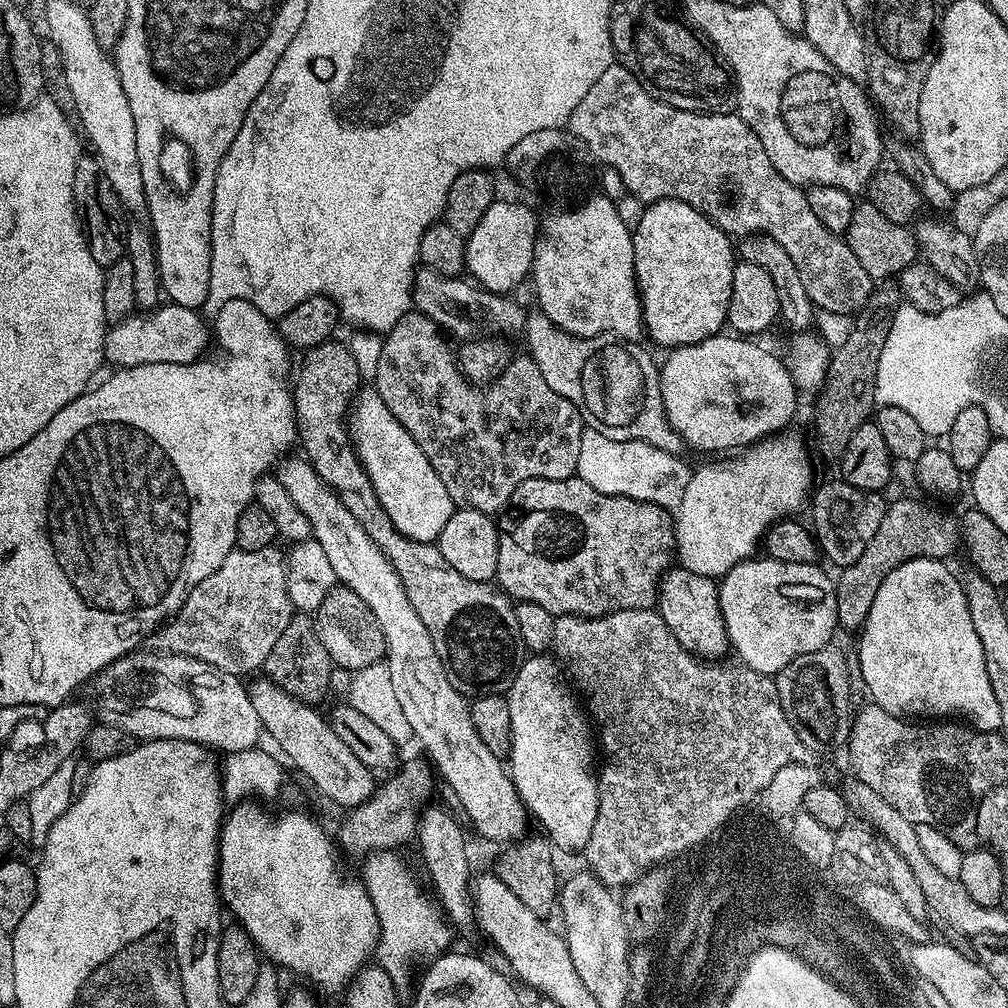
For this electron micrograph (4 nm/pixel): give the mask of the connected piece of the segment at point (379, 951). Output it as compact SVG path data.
M378 852L375 853L375 860L376 869L372 872L372 881L369 879L366 884L380 923L380 942L376 946L374 956L386 974L395 982L400 982L407 974L411 960L416 960L419 956L435 958L449 951L451 944L448 943L452 938L448 934L449 925L441 909L433 903L430 896L428 901L427 894L412 877L411 870L396 854Z

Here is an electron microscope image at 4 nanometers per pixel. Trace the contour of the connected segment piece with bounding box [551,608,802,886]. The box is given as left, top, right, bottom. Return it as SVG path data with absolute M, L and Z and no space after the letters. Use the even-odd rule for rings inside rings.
M623 608L617 612L608 612L604 616L555 617L551 651L562 665L563 671L570 677L575 691L582 697L587 715L598 733L599 751L600 748L604 751L604 765L601 768L599 765L596 782L598 818L594 818L594 830L590 833L590 842L582 849L582 857L584 856L585 862L588 863L585 864L587 871L607 886L613 885L614 879L624 880L623 882L635 879L655 864L659 856L675 851L678 847L683 849L685 844L697 840L704 827L709 828L715 824L727 825L732 820L730 818L735 814L736 808L750 803L755 796L757 799L773 774L793 763L797 759L795 756L802 752L801 745L797 743L794 726L790 726L780 705L773 677L763 676L735 663L732 665L724 664L725 662L709 662L692 655L681 646L678 638L674 638L674 634L670 634L659 611L652 608Z

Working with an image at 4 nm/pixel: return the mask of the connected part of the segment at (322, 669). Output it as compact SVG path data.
M296 612L290 622L286 622L286 630L282 630L278 642L274 642L274 650L270 650L262 672L267 679L273 680L278 687L286 690L286 694L303 704L316 706L324 695L329 695L328 683L333 667L330 654L326 652L322 638L319 637L315 619L309 613Z

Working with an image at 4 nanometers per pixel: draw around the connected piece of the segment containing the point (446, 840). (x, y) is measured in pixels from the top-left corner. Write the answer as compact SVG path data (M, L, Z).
M425 807L418 816L420 856L424 859L424 868L428 871L433 886L436 887L435 899L443 908L447 919L460 928L471 929L474 924L474 913L470 875L468 876L468 848L464 845L464 832L448 813L432 807Z

